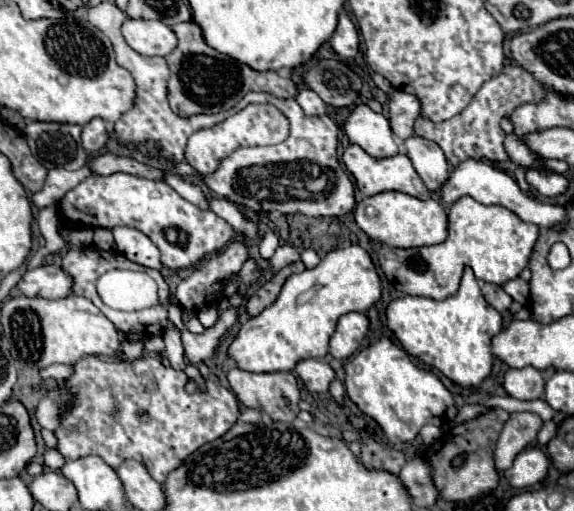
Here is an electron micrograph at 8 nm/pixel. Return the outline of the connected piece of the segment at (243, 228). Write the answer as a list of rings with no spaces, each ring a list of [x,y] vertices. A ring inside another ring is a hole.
[[[210,198],[210,210],[214,214],[218,214],[220,218],[224,218],[244,238],[254,238],[256,236],[256,226],[240,214],[240,210],[234,202],[224,200],[224,198]]]

